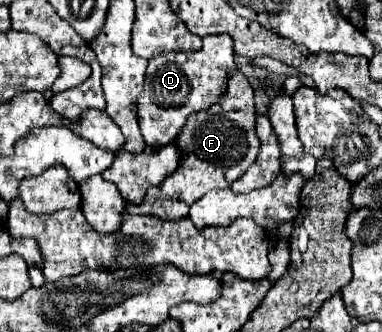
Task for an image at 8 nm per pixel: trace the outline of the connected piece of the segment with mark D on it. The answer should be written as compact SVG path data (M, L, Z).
M213 34L203 38L203 48L197 52L169 52L159 54L157 58L149 60L147 74L145 74L145 90L137 100L137 116L139 128L145 138L147 146L165 146L175 142L179 130L185 126L187 118L193 112L207 110L209 106L217 104L219 98L225 94L225 86L229 82L229 74L235 70L235 54L233 54L233 40L229 34Z

